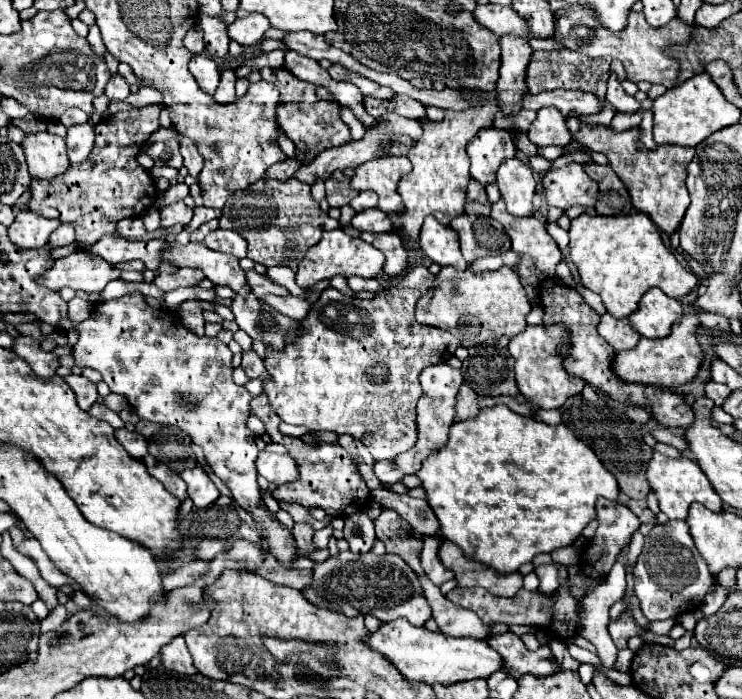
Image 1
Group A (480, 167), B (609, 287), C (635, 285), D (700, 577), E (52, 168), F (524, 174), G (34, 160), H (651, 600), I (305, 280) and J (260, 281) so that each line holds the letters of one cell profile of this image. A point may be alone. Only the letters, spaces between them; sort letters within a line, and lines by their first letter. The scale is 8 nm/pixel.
A
B C
D H
E G
F
I
J

